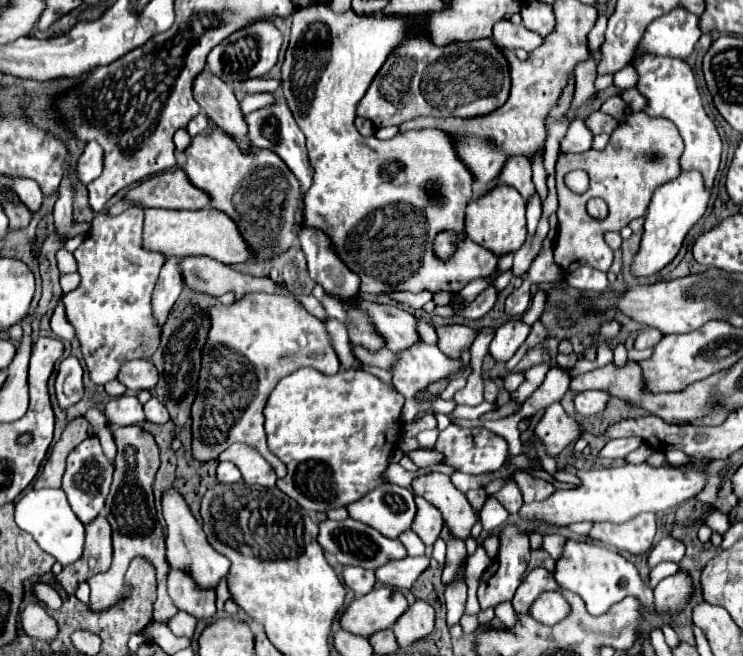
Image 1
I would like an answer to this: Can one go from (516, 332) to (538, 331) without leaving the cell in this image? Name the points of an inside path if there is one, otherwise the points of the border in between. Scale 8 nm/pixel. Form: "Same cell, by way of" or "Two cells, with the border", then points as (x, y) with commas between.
Two cells, with the border (506, 363), (510, 359), (512, 359), (512, 357), (514, 357), (518, 349), (524, 344), (525, 340), (528, 338), (528, 335), (530, 334), (531, 327)

